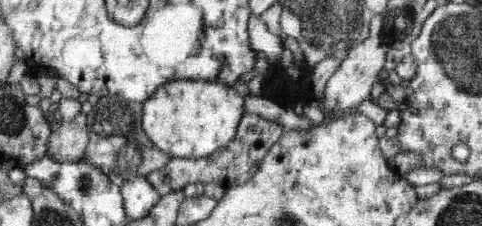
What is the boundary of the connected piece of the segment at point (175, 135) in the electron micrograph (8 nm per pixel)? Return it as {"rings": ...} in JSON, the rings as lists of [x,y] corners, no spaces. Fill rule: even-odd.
{"rings":[[[172,81],[143,103],[142,127],[156,147],[173,158],[208,157],[236,137],[246,113],[245,99],[240,91],[219,82]]]}

